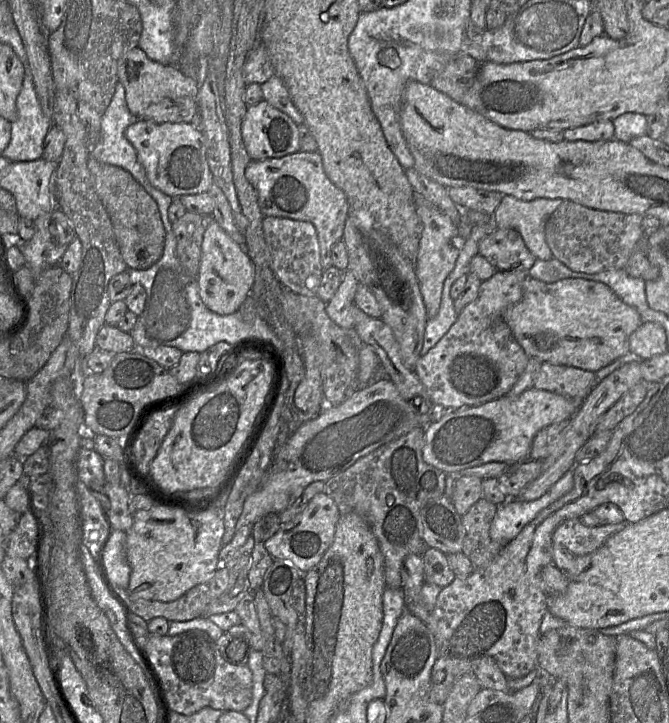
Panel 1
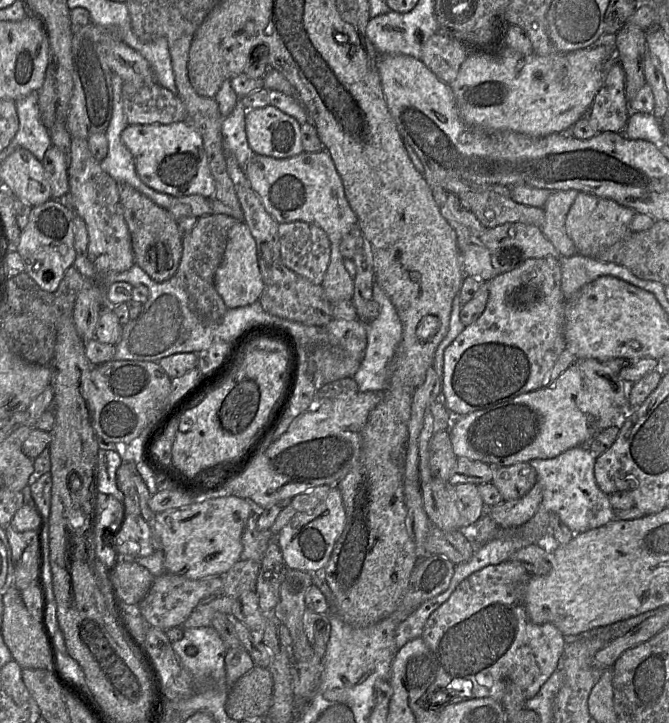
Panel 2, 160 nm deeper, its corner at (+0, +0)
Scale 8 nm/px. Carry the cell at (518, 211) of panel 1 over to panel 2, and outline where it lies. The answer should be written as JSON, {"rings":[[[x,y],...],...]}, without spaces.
{"rings":[[[576,190],[553,192],[543,206],[544,221],[540,229],[559,257],[568,257],[576,253],[576,247],[565,229],[565,219],[579,193]]]}

